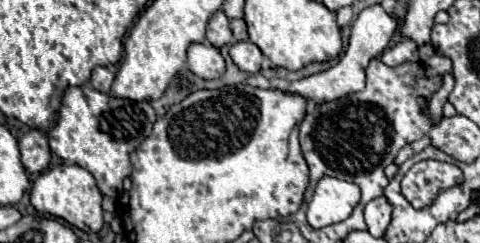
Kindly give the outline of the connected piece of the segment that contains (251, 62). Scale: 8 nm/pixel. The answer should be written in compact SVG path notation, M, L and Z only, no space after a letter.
M236 42L230 46L230 58L234 60L234 64L248 72L248 74L258 74L261 69L270 67L270 60L260 52L258 46L254 46L252 42Z

